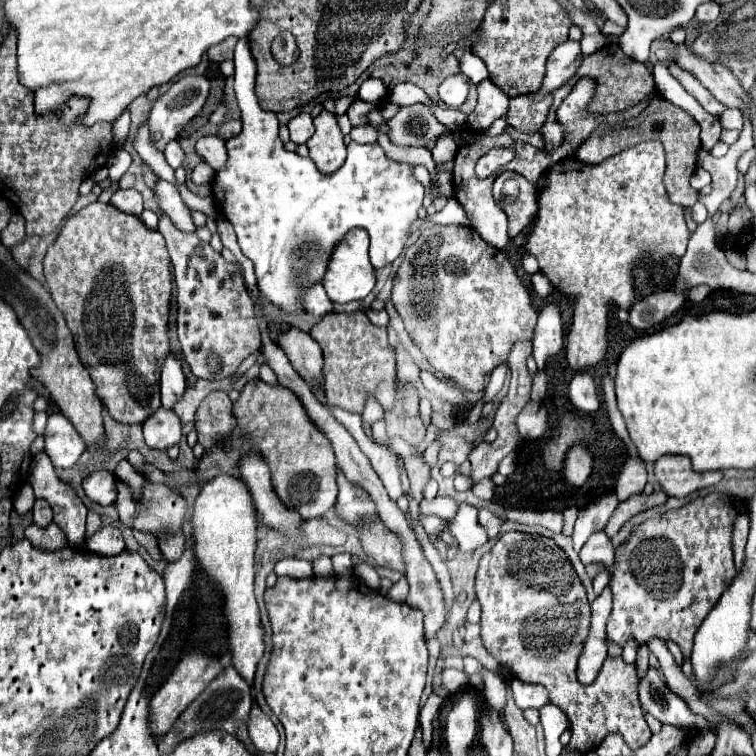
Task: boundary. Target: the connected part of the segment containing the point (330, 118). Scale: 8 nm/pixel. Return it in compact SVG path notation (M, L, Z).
M321 111L313 123L315 135L307 141L309 157L323 173L331 173L345 163L347 147L343 143L343 133L339 131L335 115L329 111Z

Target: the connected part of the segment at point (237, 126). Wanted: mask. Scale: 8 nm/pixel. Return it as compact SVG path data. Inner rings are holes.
M237 119L237 121L227 121L227 123L223 123L223 125L219 127L219 133L217 133L217 135L227 141L227 139L231 139L231 135L237 135L239 131L241 131L241 121Z

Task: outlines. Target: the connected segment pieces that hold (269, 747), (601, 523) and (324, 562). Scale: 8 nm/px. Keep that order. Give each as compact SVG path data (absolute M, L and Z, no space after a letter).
M257 707L251 709L249 715L249 737L255 743L255 747L263 753L275 753L279 747L279 731L273 725L273 721Z
M611 493L611 495L599 497L595 503L581 509L579 519L575 523L575 529L573 529L573 547L575 547L575 551L579 551L583 547L583 543L587 541L587 537L591 533L601 531L605 527L605 523L613 515L617 503L619 503L617 497Z
M319 557L319 559L313 563L313 571L315 571L315 577L333 577L331 559L329 559L329 557Z

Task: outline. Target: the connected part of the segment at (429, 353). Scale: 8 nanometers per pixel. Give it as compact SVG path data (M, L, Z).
M435 225L435 227L429 227L425 229L419 239L407 247L405 251L405 257L403 257L403 263L399 265L397 269L397 275L395 275L395 281L393 281L393 293L391 293L391 301L397 309L397 313L401 315L403 323L405 323L405 329L409 333L409 337L413 339L413 343L419 347L419 351L425 355L427 363L441 375L445 375L447 379L455 381L459 387L467 389L467 391L483 391L485 387L485 381L487 377L491 375L491 371L501 365L507 357L509 357L509 351L515 343L519 341L533 341L533 335L535 335L535 325L537 325L537 309L533 307L531 303L531 295L529 291L525 289L525 285L521 283L521 279L517 277L513 265L509 263L509 259L505 257L505 253L497 251L495 247L489 247L489 243L485 243L475 229L467 229L467 227L455 227L455 225Z

